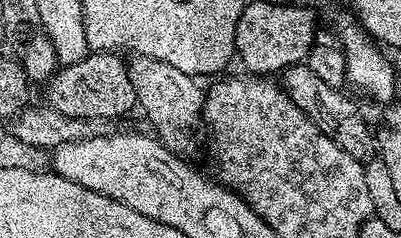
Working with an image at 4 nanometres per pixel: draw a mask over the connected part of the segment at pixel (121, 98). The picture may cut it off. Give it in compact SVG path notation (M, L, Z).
M95 51L78 63L64 64L44 84L44 102L67 117L114 121L120 115L137 107L137 90L131 85L129 64L120 54L112 51Z

